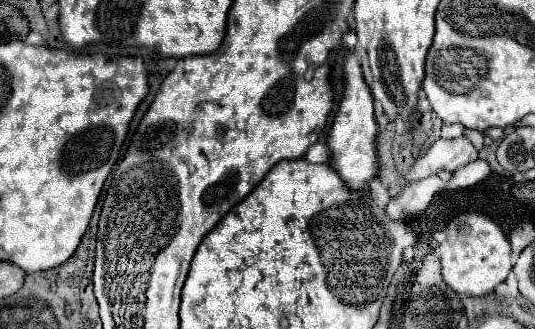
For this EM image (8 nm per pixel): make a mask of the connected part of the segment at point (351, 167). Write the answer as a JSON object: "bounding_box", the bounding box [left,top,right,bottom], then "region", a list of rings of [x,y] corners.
{"bounding_box":[327,54,379,192],"region":[[[347,54],[345,58],[345,96],[339,102],[337,116],[333,120],[333,126],[329,130],[327,144],[333,152],[331,166],[337,170],[341,178],[345,178],[345,184],[351,190],[359,192],[369,192],[367,182],[369,178],[379,174],[379,164],[377,164],[377,152],[375,152],[375,134],[377,134],[377,124],[373,116],[373,96],[369,86],[365,84],[361,64],[353,54]]]}

